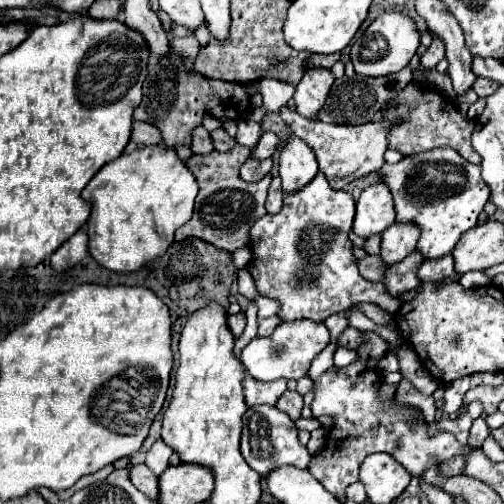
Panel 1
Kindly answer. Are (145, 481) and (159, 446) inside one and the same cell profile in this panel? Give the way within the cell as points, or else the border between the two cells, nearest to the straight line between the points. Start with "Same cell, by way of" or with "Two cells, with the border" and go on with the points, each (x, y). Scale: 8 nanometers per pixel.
Two cells, with the border (145, 463), (156, 474), (156, 477), (158, 477)

